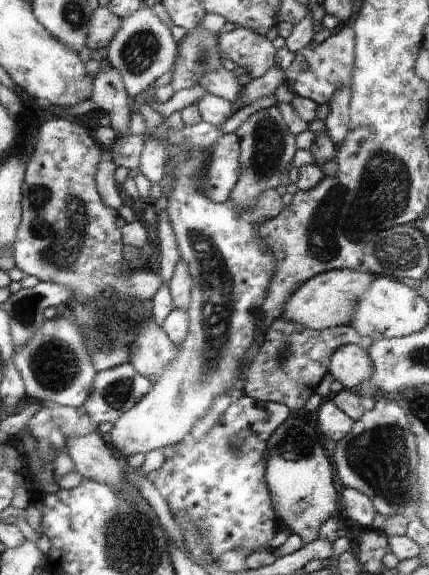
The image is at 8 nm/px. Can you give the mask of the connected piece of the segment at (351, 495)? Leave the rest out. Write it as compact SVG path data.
M339 488L338 505L344 509L346 516L358 522L364 528L371 528L377 511L366 494L352 488Z

